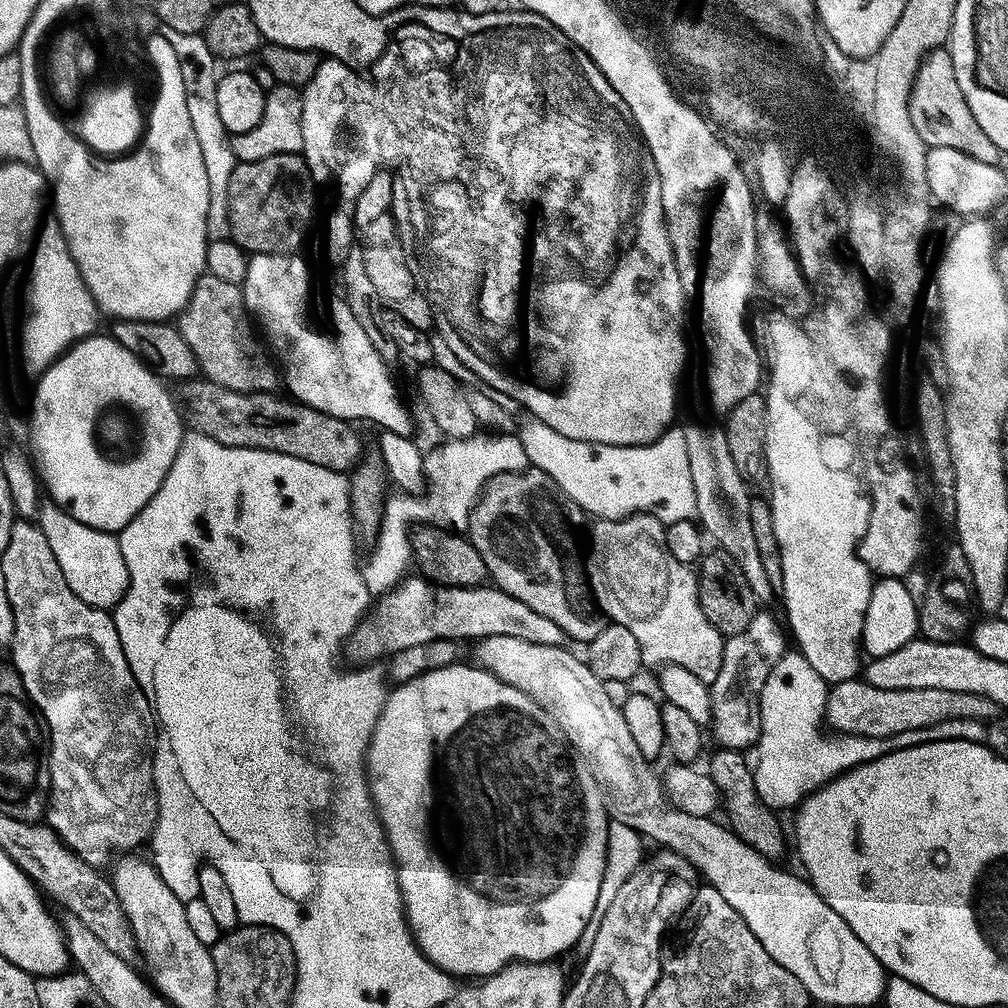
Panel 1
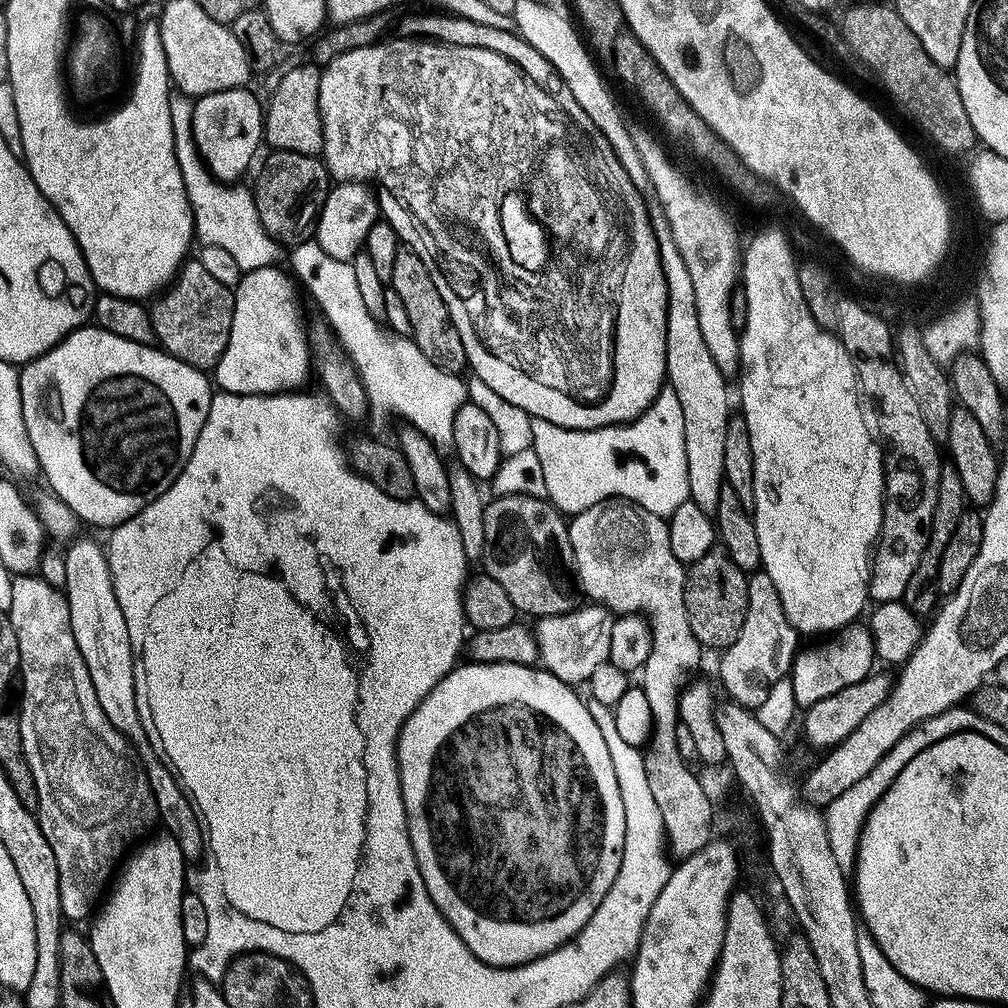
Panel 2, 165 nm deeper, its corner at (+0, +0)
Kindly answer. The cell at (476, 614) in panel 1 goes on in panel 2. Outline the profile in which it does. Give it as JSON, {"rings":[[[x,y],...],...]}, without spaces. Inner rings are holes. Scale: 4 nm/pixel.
{"rings":[[[595,602],[573,608],[565,615],[543,616],[534,626],[538,642],[539,663],[545,671],[573,686],[587,683],[598,666],[609,661],[610,637],[615,615]]]}

